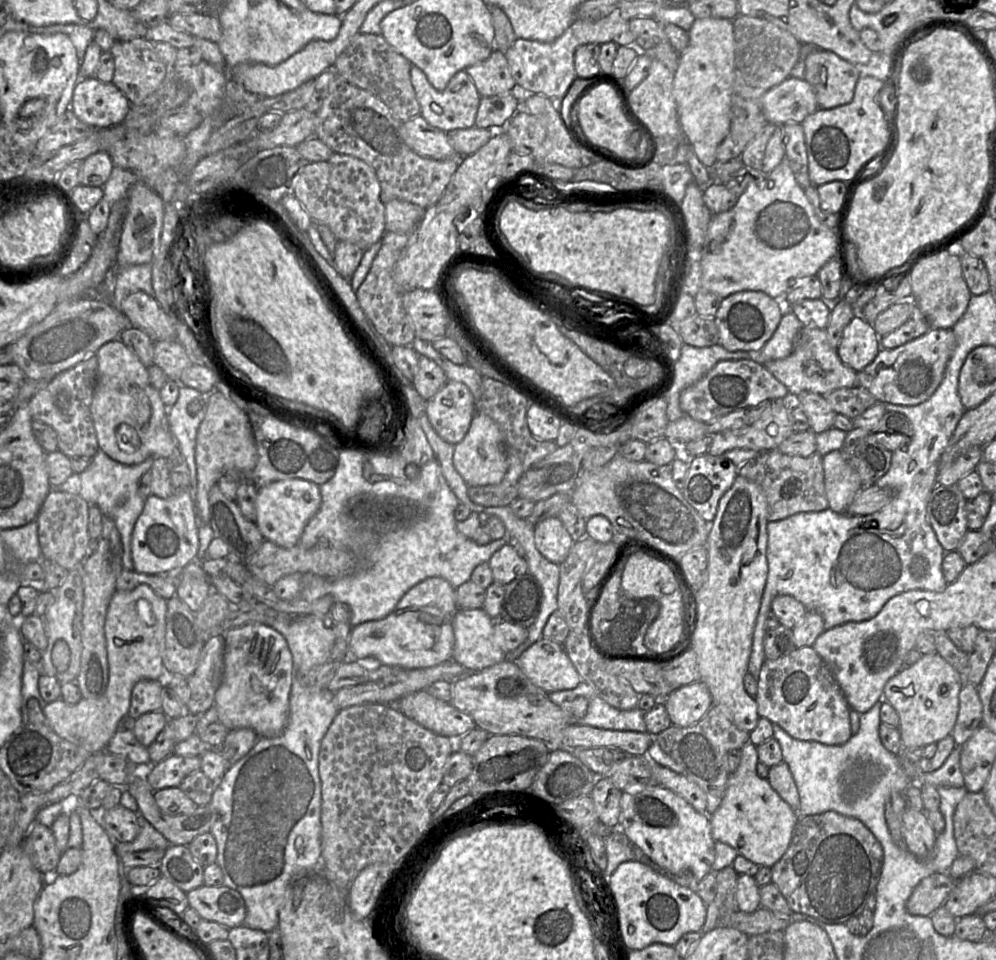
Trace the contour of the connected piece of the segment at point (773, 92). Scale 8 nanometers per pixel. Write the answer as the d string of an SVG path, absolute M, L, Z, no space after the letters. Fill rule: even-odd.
M789 76L761 97L761 108L768 123L802 123L818 108L813 87L805 80Z

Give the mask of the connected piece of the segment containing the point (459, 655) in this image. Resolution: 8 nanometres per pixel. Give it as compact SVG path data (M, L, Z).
M459 608L454 620L454 646L452 659L472 672L494 666L506 659L506 652L501 647L501 636L496 630L496 621L483 609Z

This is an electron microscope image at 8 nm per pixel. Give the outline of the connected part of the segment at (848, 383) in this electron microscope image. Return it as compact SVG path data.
M802 327L792 353L784 359L766 362L763 366L787 387L792 396L798 396L801 392L823 395L839 388L857 386L857 372L840 360L836 349L828 342L826 330L816 327Z

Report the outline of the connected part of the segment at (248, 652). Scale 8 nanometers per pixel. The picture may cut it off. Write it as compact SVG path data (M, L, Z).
M249 623L224 634L224 668L214 697L218 721L229 731L250 728L259 737L282 734L289 718L293 657L285 637L264 623Z

